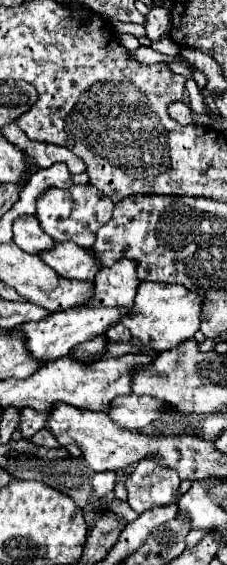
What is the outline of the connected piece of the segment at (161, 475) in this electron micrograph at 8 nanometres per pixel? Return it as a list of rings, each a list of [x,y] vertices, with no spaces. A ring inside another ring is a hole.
[[[142,459],[128,475],[128,503],[136,513],[164,507],[176,501],[180,477],[176,471],[158,465],[158,459]]]

